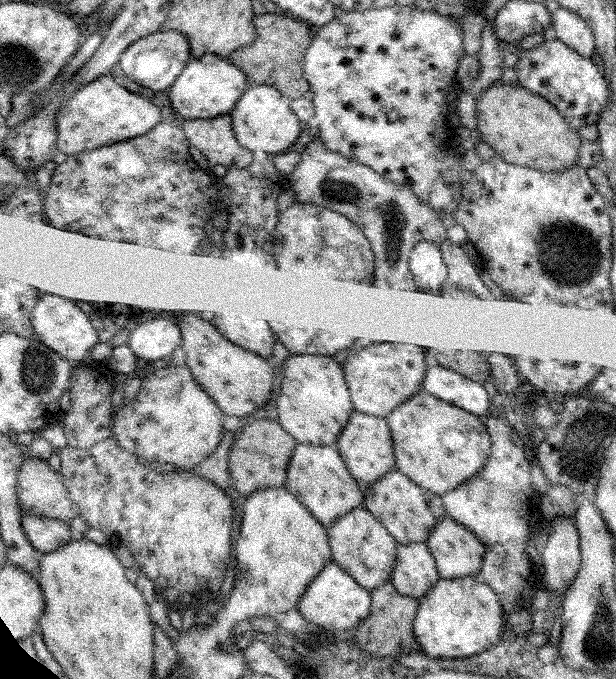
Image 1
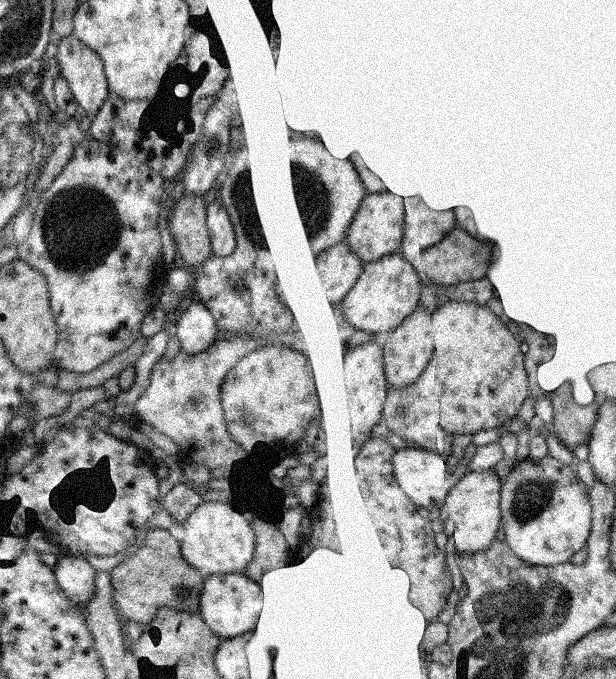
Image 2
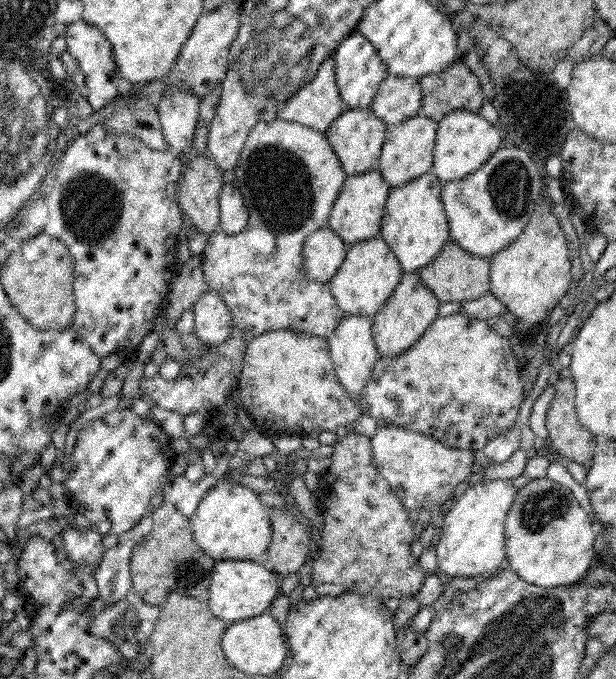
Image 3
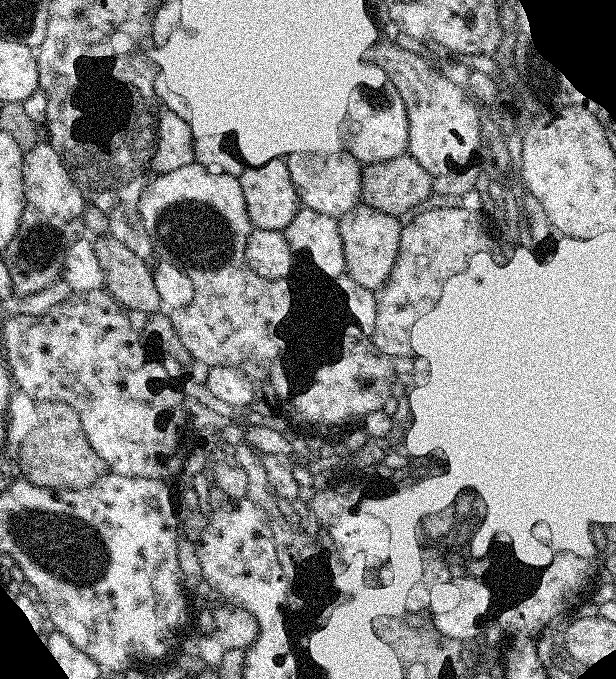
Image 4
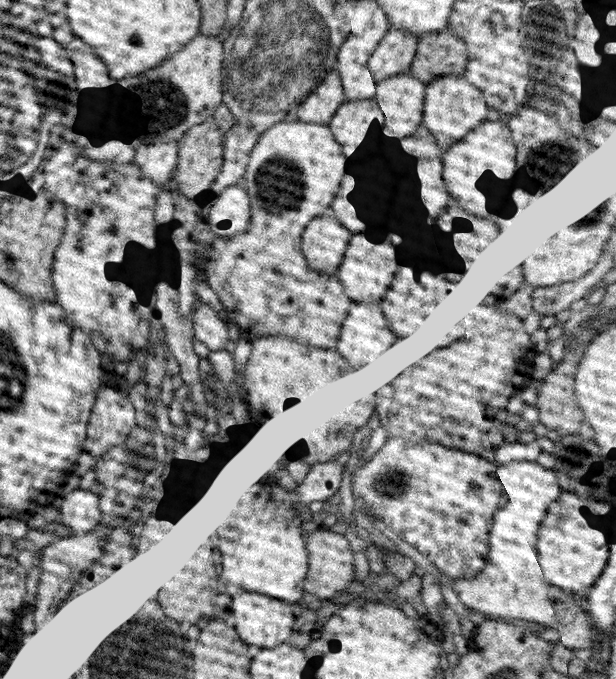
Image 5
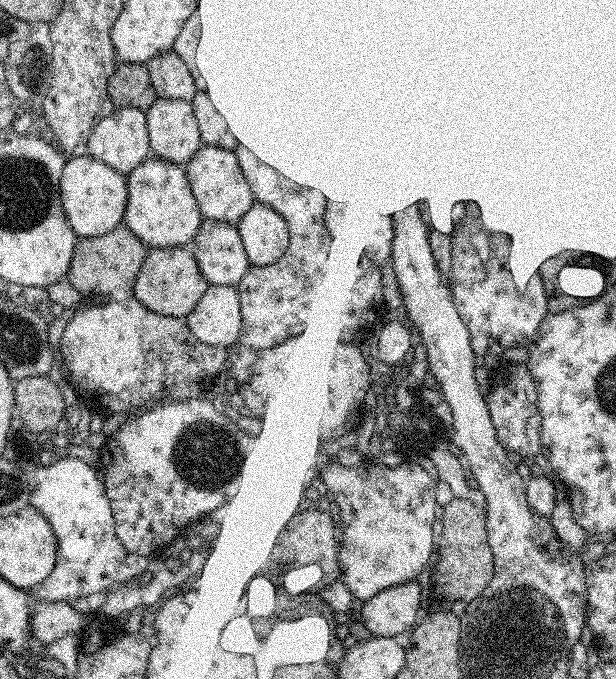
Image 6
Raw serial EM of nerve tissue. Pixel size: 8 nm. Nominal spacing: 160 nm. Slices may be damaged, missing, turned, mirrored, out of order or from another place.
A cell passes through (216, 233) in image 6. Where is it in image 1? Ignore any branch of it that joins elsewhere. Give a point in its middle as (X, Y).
(315, 404)

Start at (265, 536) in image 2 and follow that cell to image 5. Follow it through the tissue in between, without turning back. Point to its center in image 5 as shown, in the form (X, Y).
(331, 563)

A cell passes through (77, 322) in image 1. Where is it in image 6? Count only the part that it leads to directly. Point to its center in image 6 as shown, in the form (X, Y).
(88, 559)

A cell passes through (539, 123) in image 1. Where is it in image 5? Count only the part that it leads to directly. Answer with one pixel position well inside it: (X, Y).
(20, 250)

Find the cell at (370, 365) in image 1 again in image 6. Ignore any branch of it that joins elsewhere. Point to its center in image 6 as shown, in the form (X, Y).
(263, 233)

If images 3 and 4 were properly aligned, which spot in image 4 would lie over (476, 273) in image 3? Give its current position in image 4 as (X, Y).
(398, 183)

